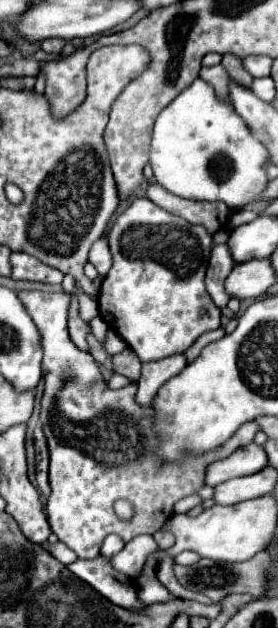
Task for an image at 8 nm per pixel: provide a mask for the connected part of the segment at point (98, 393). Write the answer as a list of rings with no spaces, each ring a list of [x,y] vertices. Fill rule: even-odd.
[[[25,290],[17,294],[29,316],[33,318],[39,334],[41,334],[41,346],[43,346],[43,398],[41,398],[41,424],[43,434],[47,438],[49,448],[49,484],[51,484],[51,496],[47,498],[47,520],[53,530],[53,534],[69,546],[77,556],[91,560],[97,558],[101,550],[101,544],[105,536],[119,534],[125,542],[139,534],[155,534],[163,522],[173,514],[173,504],[189,494],[195,494],[203,486],[203,472],[205,468],[221,458],[227,458],[233,450],[239,446],[245,446],[253,442],[255,432],[259,426],[255,422],[245,422],[229,442],[223,446],[217,446],[205,454],[189,454],[185,452],[175,462],[161,462],[159,460],[159,444],[161,438],[155,432],[155,410],[151,406],[141,406],[135,402],[135,390],[137,386],[125,386],[119,390],[111,390],[107,382],[103,380],[103,374],[93,360],[89,352],[79,350],[67,330],[67,310],[69,310],[69,294],[67,292],[39,292],[39,290]],[[123,498],[129,500],[133,506],[133,518],[121,520],[113,504]]]

